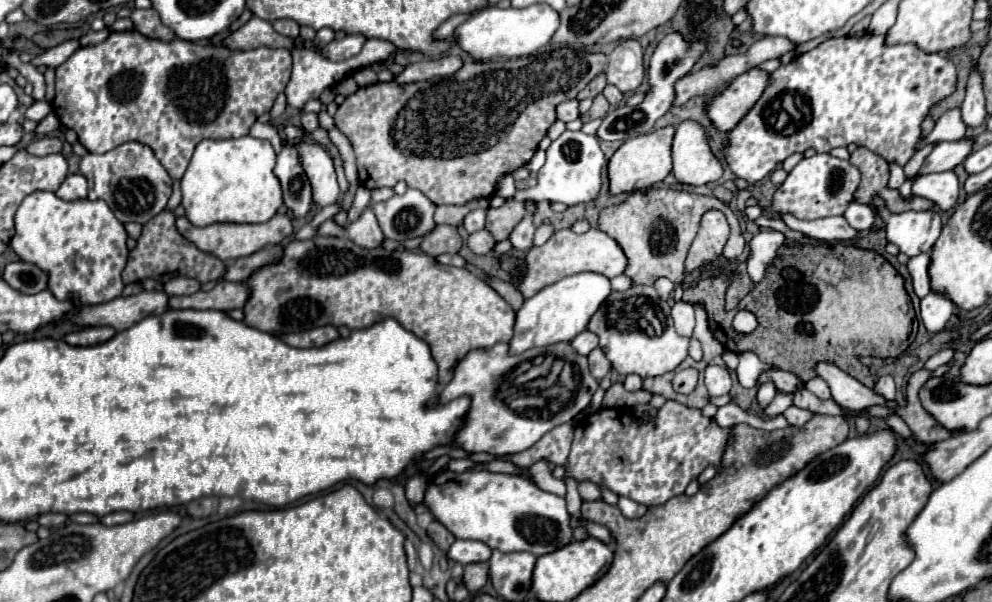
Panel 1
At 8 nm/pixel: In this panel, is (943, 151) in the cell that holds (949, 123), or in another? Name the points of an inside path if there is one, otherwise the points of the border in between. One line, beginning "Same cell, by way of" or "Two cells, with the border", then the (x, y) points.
Two cells, with the border (933, 145), (937, 144), (938, 142), (945, 141), (959, 142), (961, 139), (967, 137)

